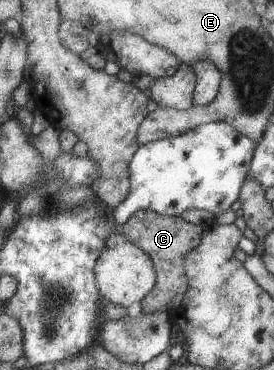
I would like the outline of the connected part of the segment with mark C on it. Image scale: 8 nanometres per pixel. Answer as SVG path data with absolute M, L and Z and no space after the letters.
M140 210L132 214L131 218L120 226L119 229L124 238L150 256L154 264L154 288L143 301L138 303L144 312L160 310L160 312L171 314L183 305L183 298L187 293L187 276L183 268L183 258L199 246L206 228L208 228L206 222L198 225L189 224L179 216L168 217L148 210Z

